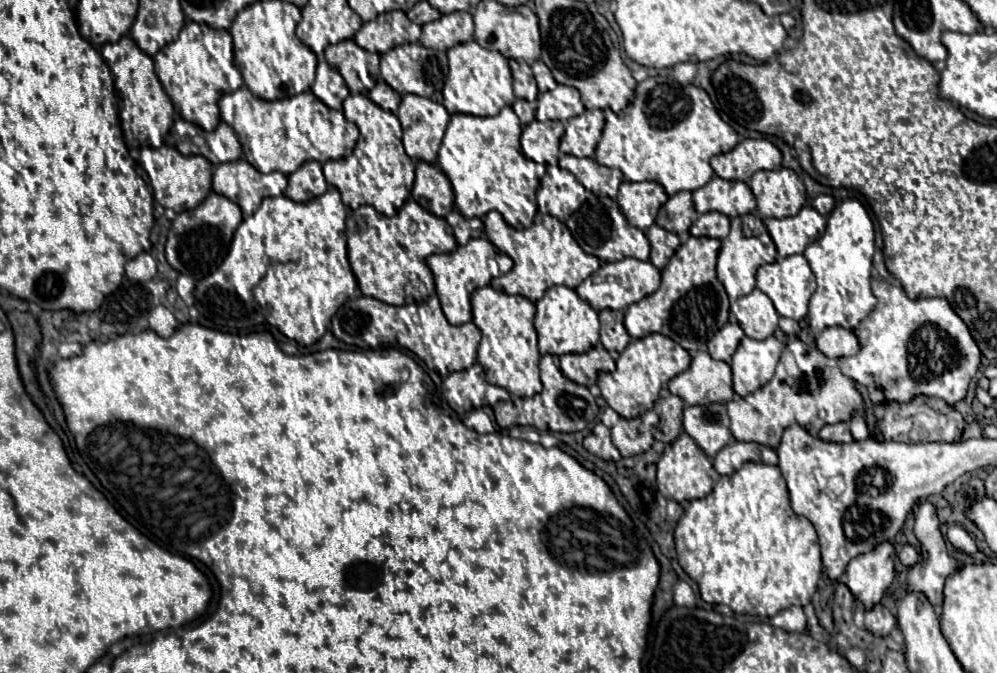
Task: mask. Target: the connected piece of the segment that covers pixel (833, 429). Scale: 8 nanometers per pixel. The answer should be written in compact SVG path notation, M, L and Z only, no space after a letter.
M843 422L843 424L833 424L833 426L823 426L821 432L819 432L819 438L825 440L825 442L837 442L837 444L851 442L849 424Z

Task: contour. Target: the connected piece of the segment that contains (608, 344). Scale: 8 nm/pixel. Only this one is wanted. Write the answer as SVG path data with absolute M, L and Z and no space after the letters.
M601 310L599 320L601 320L601 344L611 354L621 354L631 340L631 336L627 334L623 326L623 312L621 310Z

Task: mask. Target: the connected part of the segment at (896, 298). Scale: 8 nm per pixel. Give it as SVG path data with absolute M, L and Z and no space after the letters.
M873 280L871 286L877 306L855 328L861 350L853 358L839 360L841 372L867 386L875 404L911 402L915 396L939 398L951 406L961 402L981 366L981 350L965 322L943 298L911 300L893 284Z

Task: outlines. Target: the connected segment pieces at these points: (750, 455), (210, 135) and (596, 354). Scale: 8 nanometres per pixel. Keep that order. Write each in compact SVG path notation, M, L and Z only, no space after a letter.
M731 442L713 458L715 470L725 476L737 472L745 462L777 464L777 452L753 442Z
M177 116L172 133L177 138L177 150L185 156L205 156L213 164L235 162L241 158L241 144L235 138L235 132L227 128L227 124L219 124L213 132L205 132L183 118Z
M591 348L583 354L565 354L559 358L559 366L563 374L581 384L581 386L593 386L597 384L599 372L613 372L615 360L609 356L605 348Z

